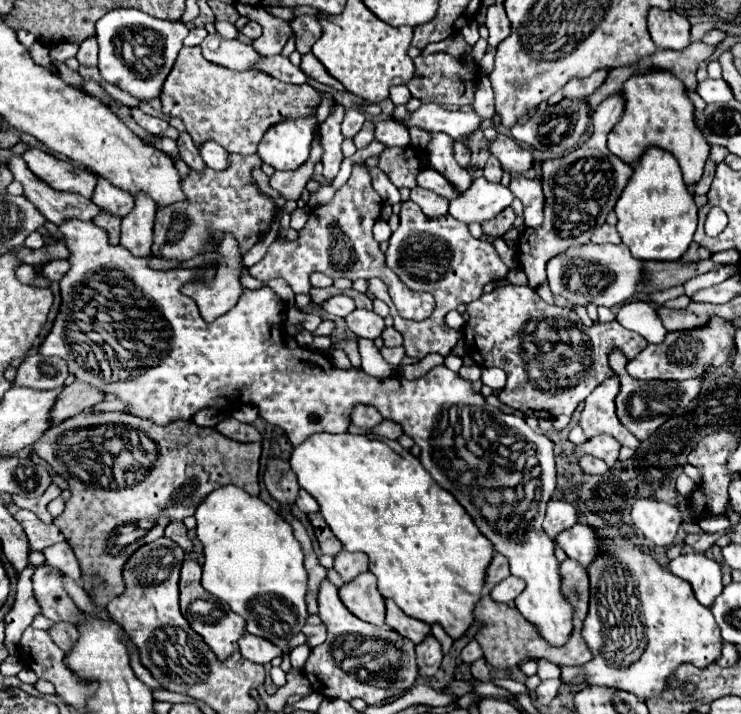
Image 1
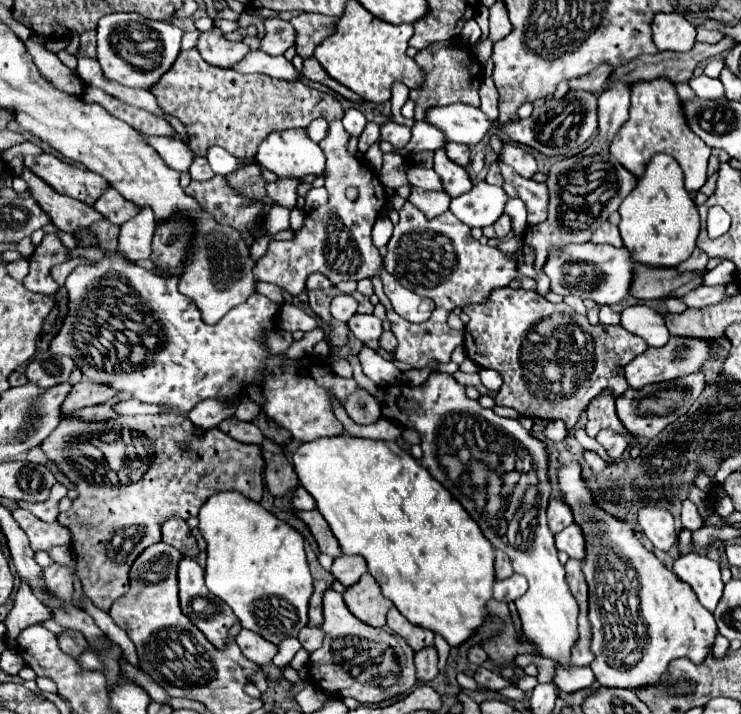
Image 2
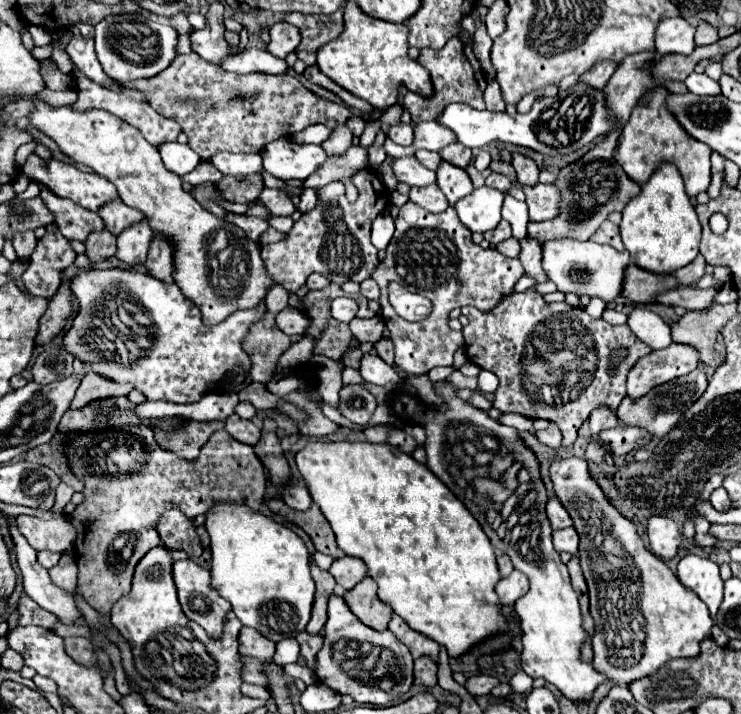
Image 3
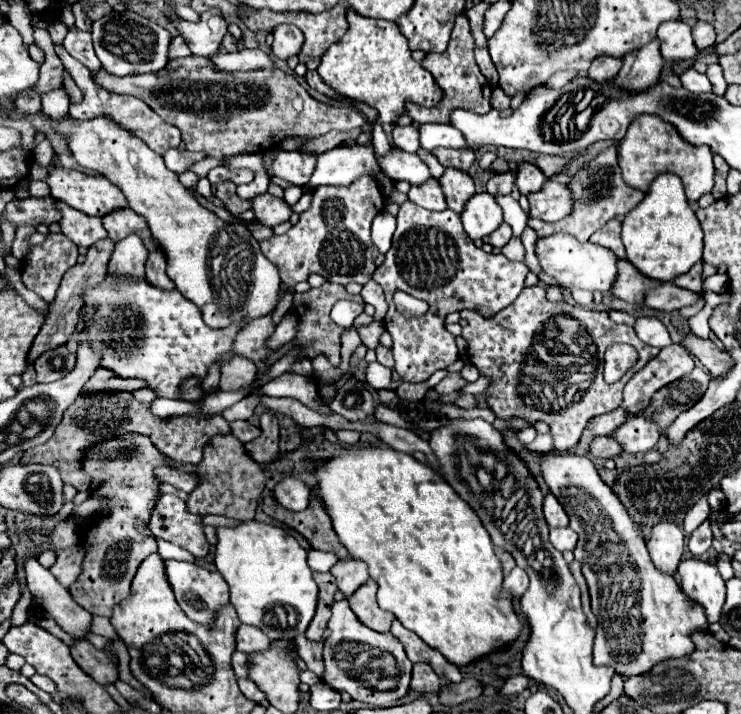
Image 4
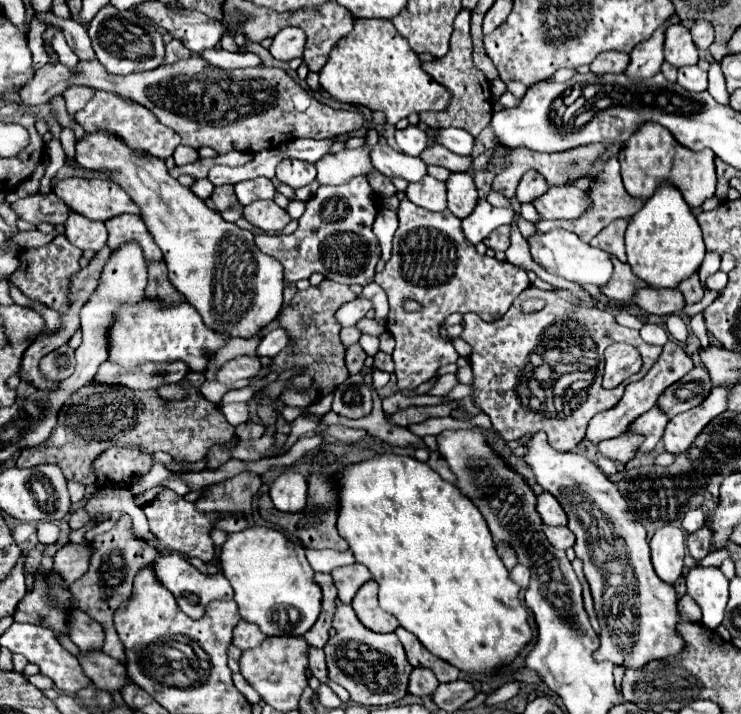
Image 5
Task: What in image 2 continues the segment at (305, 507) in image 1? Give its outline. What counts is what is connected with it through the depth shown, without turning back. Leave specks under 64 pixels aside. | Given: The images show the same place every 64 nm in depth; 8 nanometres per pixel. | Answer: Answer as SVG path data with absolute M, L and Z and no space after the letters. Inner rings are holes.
M298 486L298 488L292 492L292 504L294 504L296 510L314 510L314 508L316 508L314 498L312 498L302 486Z

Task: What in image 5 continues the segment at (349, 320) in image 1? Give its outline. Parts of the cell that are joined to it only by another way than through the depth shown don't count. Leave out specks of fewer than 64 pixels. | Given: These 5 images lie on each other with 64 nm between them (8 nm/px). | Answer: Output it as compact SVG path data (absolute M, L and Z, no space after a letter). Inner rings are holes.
M362 334L362 338L360 338L360 346L362 346L362 350L364 350L368 356L376 356L376 352L380 350L380 342L378 342L378 338L368 336L368 334Z

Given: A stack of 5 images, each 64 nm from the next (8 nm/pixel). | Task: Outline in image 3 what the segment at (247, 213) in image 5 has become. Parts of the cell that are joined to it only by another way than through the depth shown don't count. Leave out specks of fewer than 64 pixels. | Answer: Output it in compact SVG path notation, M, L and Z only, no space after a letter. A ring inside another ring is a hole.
M264 188L260 192L260 196L258 196L258 202L262 206L266 206L268 220L274 218L274 216L292 216L292 212L296 212L296 206L290 202L288 194L286 192L280 192L280 190Z

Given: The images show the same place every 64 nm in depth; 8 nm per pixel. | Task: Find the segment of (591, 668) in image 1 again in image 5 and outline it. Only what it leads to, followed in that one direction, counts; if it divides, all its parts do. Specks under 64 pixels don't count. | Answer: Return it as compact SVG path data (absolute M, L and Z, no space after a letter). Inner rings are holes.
M545 432L534 434L526 444L524 462L532 468L536 482L548 490L568 514L568 528L576 536L576 556L584 562L584 574L592 590L594 608L598 612L598 620L602 626L600 632L600 648L596 650L596 660L610 660L614 664L622 664L626 668L642 668L650 660L660 660L666 656L674 656L684 650L684 640L676 632L676 624L680 620L678 600L672 584L660 580L650 562L650 546L646 540L644 526L634 518L628 510L626 500L618 492L616 484L608 480L608 476L592 464L586 456L574 452L560 452L548 444Z

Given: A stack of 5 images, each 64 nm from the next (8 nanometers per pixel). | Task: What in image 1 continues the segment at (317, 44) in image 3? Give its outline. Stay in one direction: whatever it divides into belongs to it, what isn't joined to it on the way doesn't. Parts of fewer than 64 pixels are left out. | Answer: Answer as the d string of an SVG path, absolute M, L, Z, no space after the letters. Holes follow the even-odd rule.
M298 16L292 20L296 50L300 54L308 54L312 50L312 44L322 36L320 20L318 16Z

